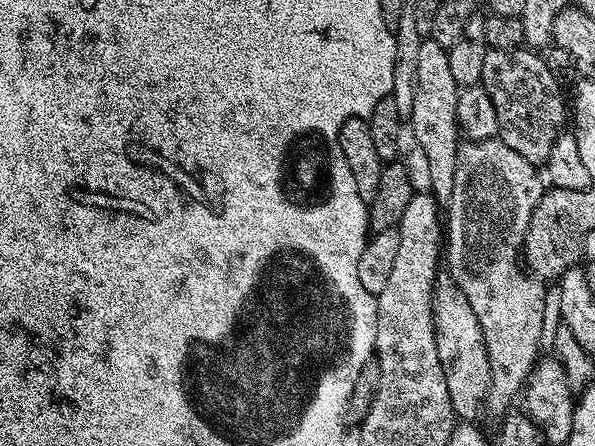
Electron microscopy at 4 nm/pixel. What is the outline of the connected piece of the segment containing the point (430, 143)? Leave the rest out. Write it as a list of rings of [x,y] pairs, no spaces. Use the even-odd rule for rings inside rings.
[[[424,37],[421,49],[417,51],[417,80],[415,81],[415,95],[413,96],[413,108],[409,125],[411,134],[415,137],[414,145],[425,152],[430,165],[430,179],[432,186],[430,193],[434,194],[440,203],[446,204],[451,201],[453,192],[453,172],[457,168],[457,152],[461,141],[461,131],[457,120],[457,100],[461,87],[453,80],[453,72],[449,68],[448,47],[435,42],[434,37]]]

